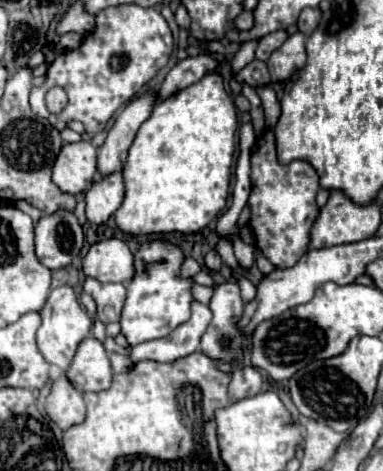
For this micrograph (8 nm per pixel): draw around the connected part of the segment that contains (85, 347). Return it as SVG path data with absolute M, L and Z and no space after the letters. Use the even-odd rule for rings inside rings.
M87 337L85 341L81 341L67 371L67 379L71 381L71 385L81 393L105 391L111 385L111 377L113 371L103 345L95 337Z

